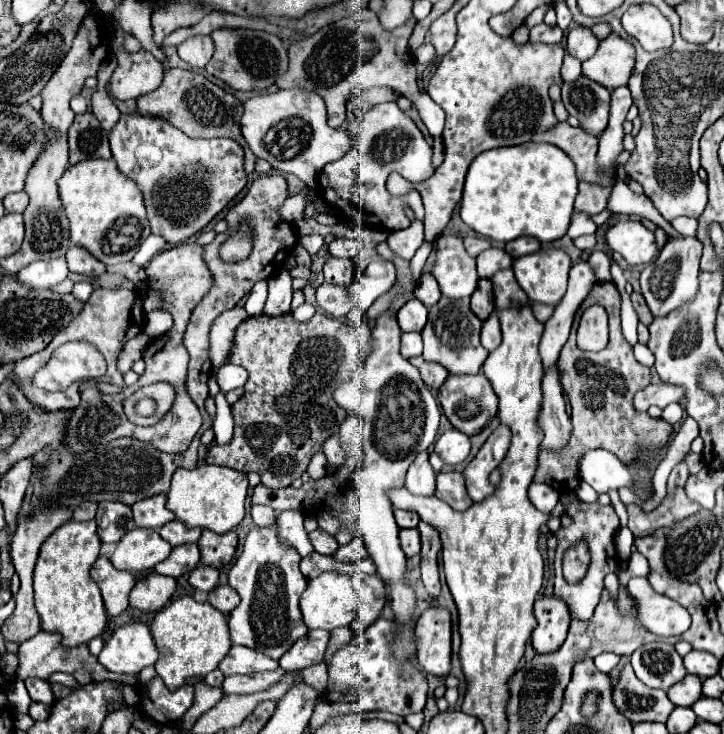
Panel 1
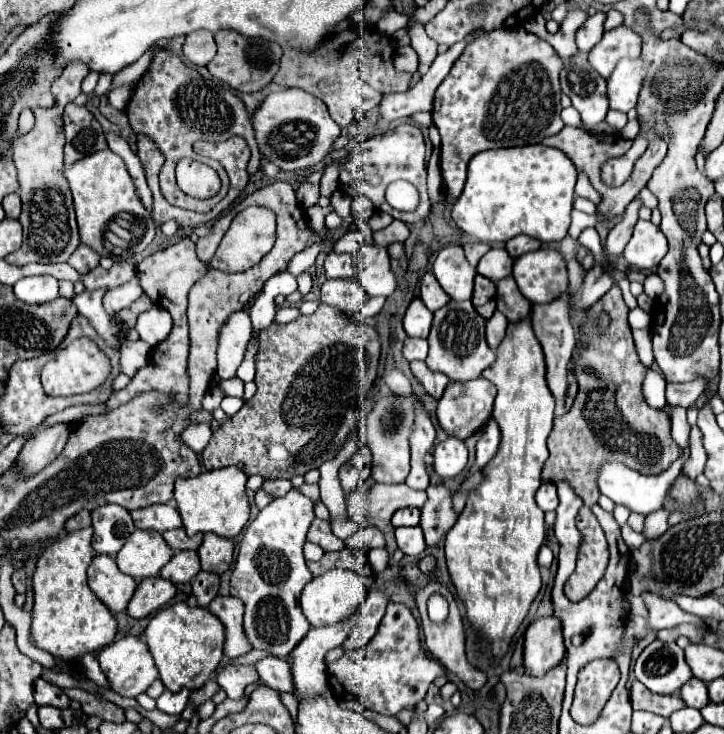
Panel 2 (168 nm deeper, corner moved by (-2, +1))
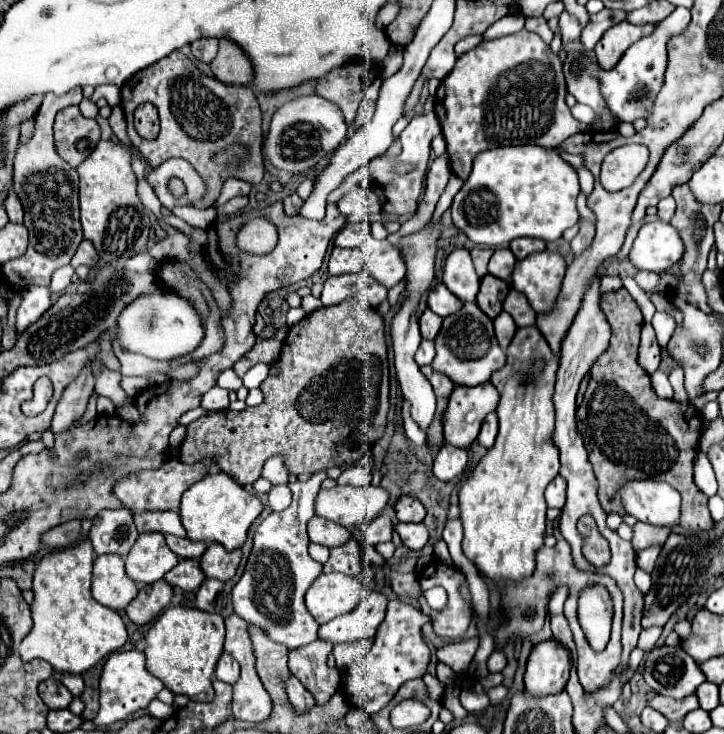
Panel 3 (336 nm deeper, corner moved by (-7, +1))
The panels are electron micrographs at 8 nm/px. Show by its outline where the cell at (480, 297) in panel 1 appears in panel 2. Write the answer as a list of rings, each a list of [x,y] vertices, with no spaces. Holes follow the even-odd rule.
[[[478,274],[474,280],[472,302],[474,302],[474,308],[478,314],[482,314],[484,318],[490,318],[496,310],[496,286],[494,286],[494,282]]]

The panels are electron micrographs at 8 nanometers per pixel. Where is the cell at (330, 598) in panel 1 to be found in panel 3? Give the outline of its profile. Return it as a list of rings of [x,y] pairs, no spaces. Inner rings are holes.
[[[321,574],[305,594],[305,604],[317,624],[325,624],[335,616],[351,612],[363,598],[367,588],[359,578],[347,574]]]

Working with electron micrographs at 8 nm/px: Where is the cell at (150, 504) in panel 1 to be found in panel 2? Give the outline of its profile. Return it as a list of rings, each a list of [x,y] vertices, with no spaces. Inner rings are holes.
[[[156,504],[150,508],[134,510],[130,514],[136,528],[144,528],[144,530],[166,532],[166,530],[174,530],[182,526],[182,518],[172,504]]]

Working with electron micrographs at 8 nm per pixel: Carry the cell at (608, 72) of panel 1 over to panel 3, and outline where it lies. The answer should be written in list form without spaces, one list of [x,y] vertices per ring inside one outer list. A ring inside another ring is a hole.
[[[621,22],[611,26],[603,38],[599,40],[599,44],[595,46],[595,56],[597,62],[603,70],[611,70],[615,68],[615,64],[621,60],[621,56],[625,54],[625,50],[635,44],[637,40],[641,40],[643,36],[649,36],[653,32],[653,24],[645,24],[645,26],[635,26],[629,22]]]

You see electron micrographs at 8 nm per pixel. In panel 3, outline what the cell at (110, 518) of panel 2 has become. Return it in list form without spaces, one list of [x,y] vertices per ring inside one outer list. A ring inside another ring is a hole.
[[[103,510],[91,522],[89,536],[95,554],[129,554],[139,534],[129,510]]]

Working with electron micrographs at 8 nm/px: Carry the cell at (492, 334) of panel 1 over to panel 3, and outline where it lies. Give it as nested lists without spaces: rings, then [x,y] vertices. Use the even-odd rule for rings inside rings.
[[[501,312],[493,322],[495,322],[495,336],[497,336],[497,342],[499,342],[499,346],[505,350],[505,348],[509,346],[511,338],[513,338],[517,326],[515,326],[511,314],[507,314],[507,312]]]

